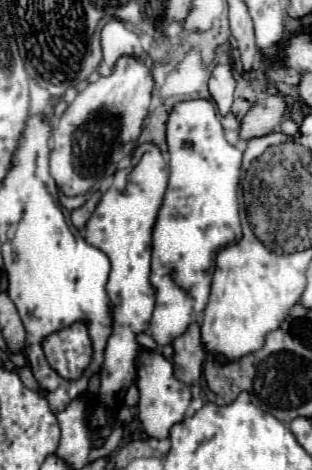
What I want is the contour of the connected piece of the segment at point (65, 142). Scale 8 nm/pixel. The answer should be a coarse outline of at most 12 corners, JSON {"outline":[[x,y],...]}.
{"outline":[[141,57],[87,83],[53,131],[51,177],[85,195],[131,155],[155,81]]}

